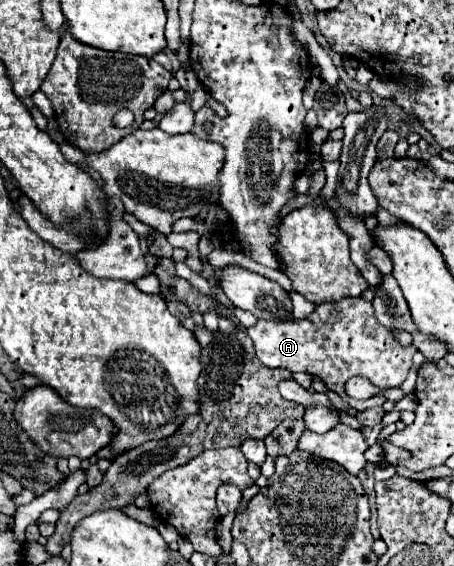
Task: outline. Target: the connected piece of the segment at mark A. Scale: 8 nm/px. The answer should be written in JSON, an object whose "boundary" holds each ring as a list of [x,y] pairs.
{"boundary":[[[344,298],[340,302],[318,304],[316,310],[304,320],[290,320],[290,322],[258,320],[256,326],[248,328],[248,336],[252,338],[254,348],[256,348],[256,356],[264,366],[268,366],[268,368],[286,368],[290,372],[308,372],[312,376],[318,376],[326,384],[328,390],[334,390],[336,394],[340,394],[342,400],[348,402],[354,410],[366,410],[366,408],[372,408],[372,406],[382,406],[386,402],[386,398],[382,394],[376,394],[376,396],[372,396],[368,400],[350,398],[344,392],[344,384],[350,378],[362,376],[362,378],[370,380],[380,390],[400,386],[408,376],[408,370],[412,366],[412,356],[416,352],[414,346],[408,346],[408,348],[400,346],[396,342],[394,334],[376,322],[372,304],[362,300],[362,298]]]}

